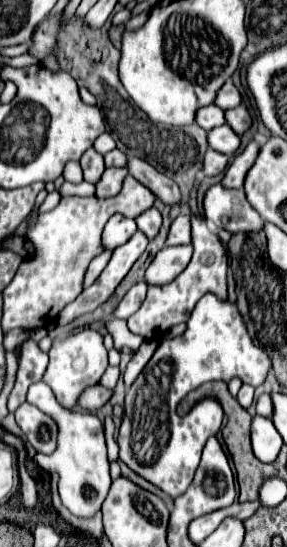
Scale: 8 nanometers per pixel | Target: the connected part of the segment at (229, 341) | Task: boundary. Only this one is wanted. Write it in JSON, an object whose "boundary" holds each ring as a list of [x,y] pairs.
{"boundary":[[[208,292],[195,305],[195,309],[187,321],[185,333],[179,337],[173,337],[173,339],[161,341],[157,351],[153,353],[151,361],[145,365],[143,373],[139,373],[139,377],[127,391],[125,415],[123,415],[119,437],[117,437],[119,459],[125,461],[135,473],[139,473],[147,481],[151,481],[153,485],[163,489],[167,495],[171,495],[171,497],[183,495],[193,481],[205,441],[211,435],[217,435],[223,425],[223,407],[219,405],[219,401],[215,397],[205,397],[205,399],[197,401],[187,415],[181,417],[177,413],[177,405],[181,403],[181,399],[189,391],[197,389],[199,385],[203,385],[207,381],[225,381],[227,383],[227,381],[239,377],[243,383],[259,387],[265,381],[269,371],[271,371],[269,355],[263,349],[253,345],[253,341],[245,329],[243,317],[239,315],[235,303],[231,303],[229,299],[215,299],[213,293]]]}

